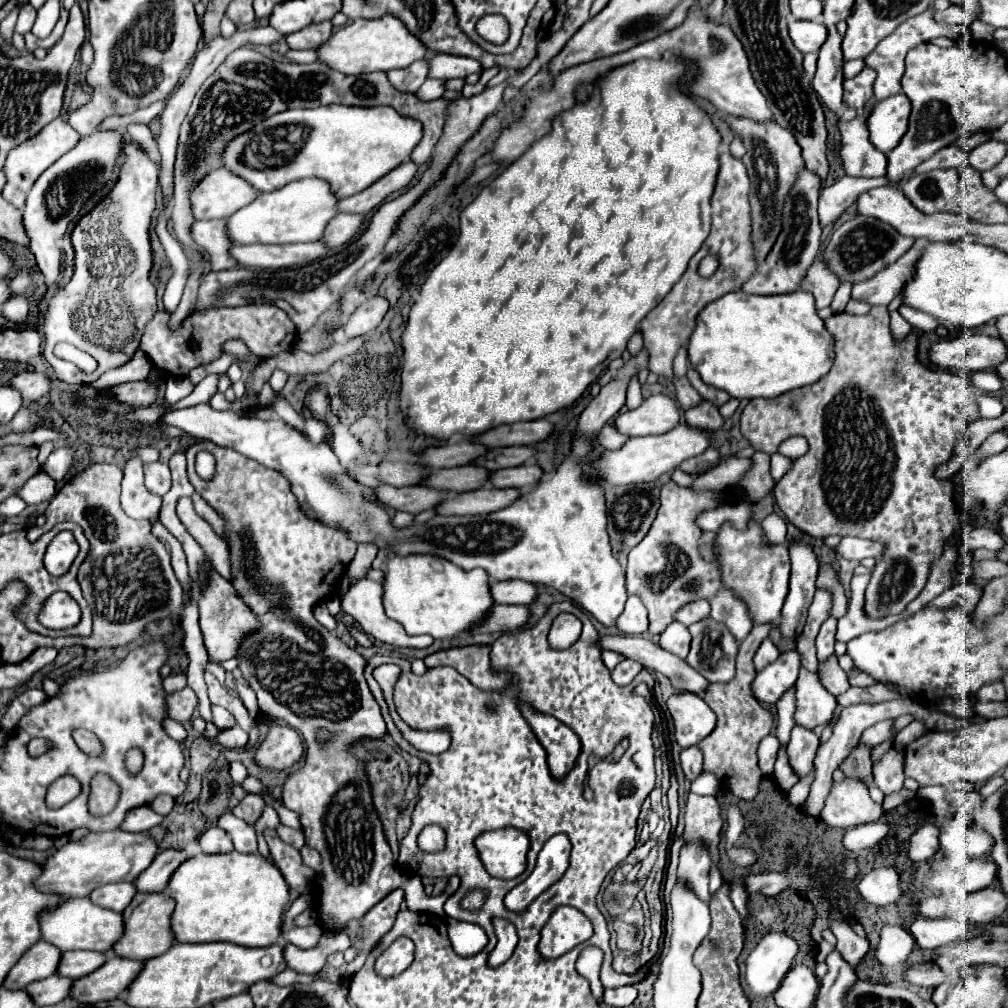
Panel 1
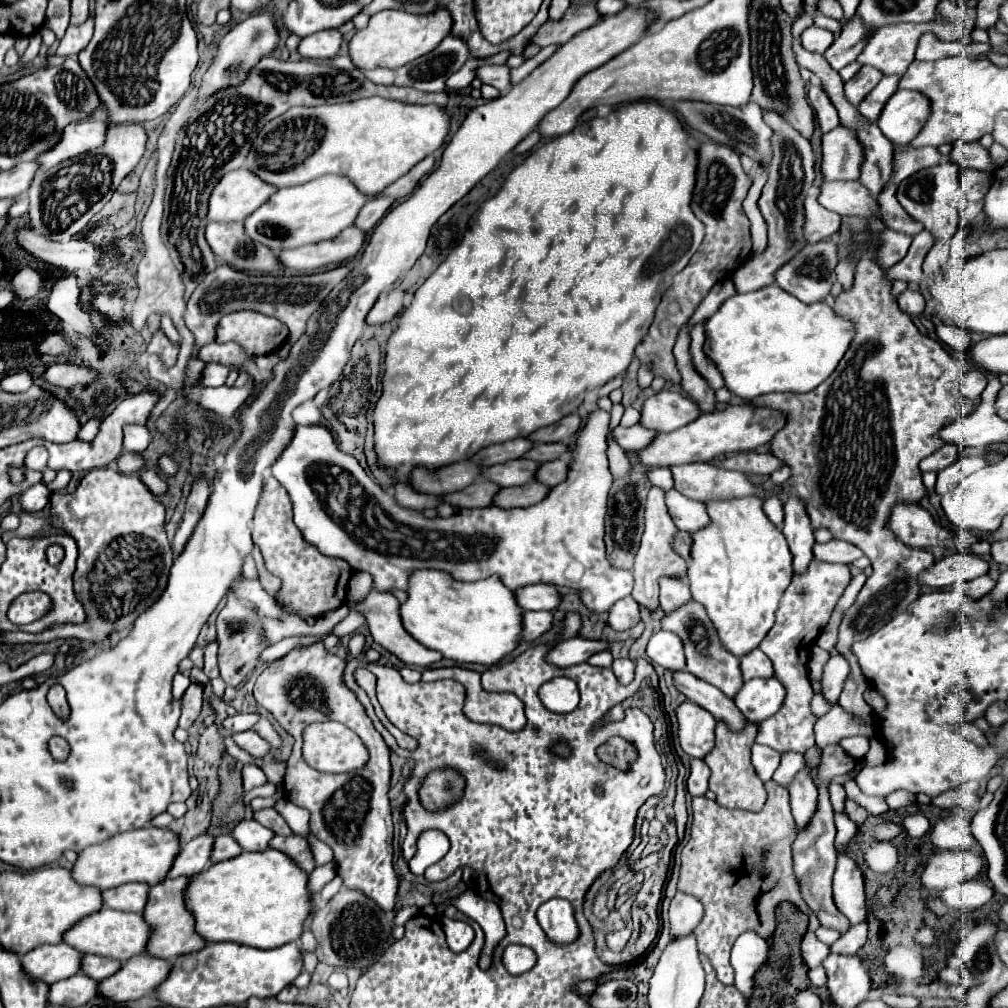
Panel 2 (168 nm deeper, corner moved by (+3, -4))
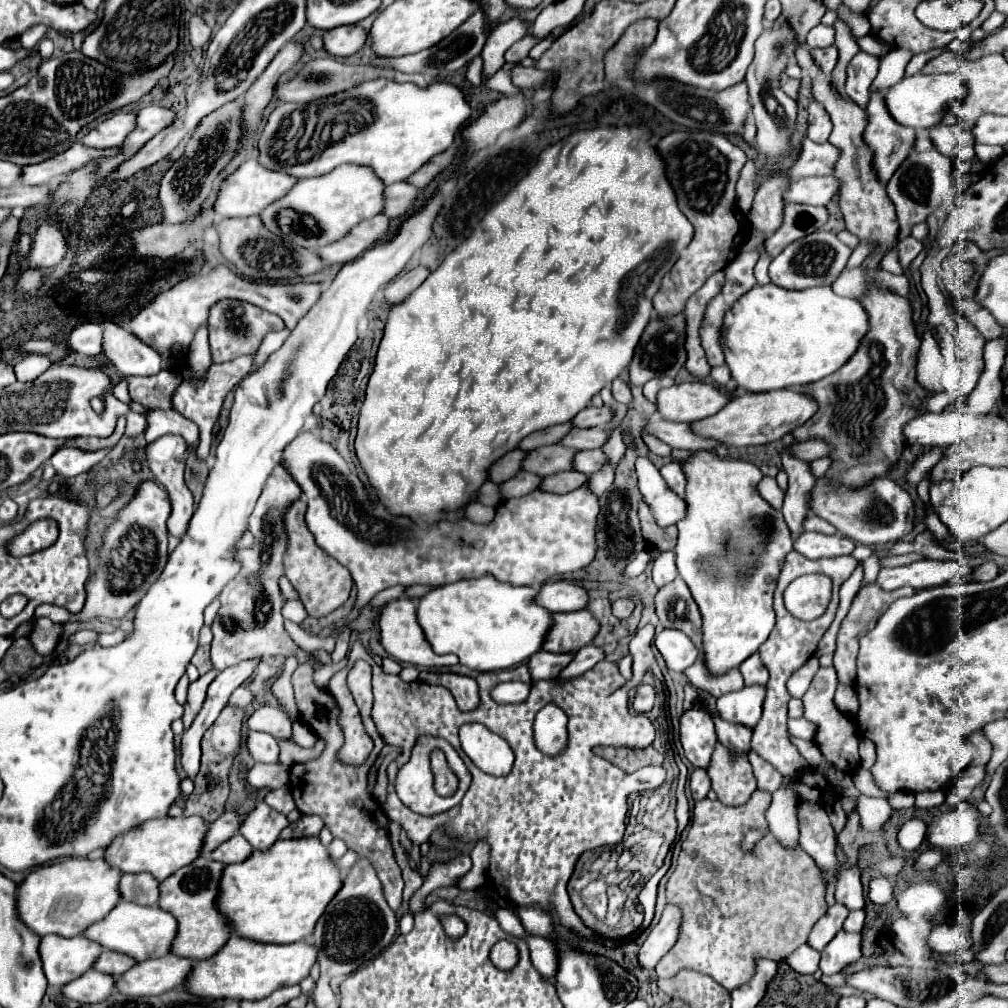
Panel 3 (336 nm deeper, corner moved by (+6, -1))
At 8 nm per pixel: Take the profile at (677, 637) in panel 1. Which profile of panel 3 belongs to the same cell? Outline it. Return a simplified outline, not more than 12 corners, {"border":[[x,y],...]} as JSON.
{"border":[[662,629],[654,645],[672,671],[696,661],[698,649],[676,629]]}

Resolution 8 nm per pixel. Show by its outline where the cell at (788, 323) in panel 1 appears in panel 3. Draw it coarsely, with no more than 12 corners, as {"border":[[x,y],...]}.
{"border":[[756,285],[724,315],[750,393],[814,383],[868,315],[830,287]]}

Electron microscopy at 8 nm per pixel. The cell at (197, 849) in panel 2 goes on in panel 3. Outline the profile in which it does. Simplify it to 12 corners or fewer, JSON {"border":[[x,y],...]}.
{"border":[[224,813],[204,837],[200,855],[214,851],[240,827],[238,813]]}

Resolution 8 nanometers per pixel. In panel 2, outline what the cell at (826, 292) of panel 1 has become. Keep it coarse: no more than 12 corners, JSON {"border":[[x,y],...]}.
{"border":[[807,244],[775,284],[809,304],[837,280],[837,244]]}

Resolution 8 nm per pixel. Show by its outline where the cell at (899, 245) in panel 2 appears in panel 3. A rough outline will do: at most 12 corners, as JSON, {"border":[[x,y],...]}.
{"border":[[912,235],[898,241],[898,259],[906,269],[922,243]]}

